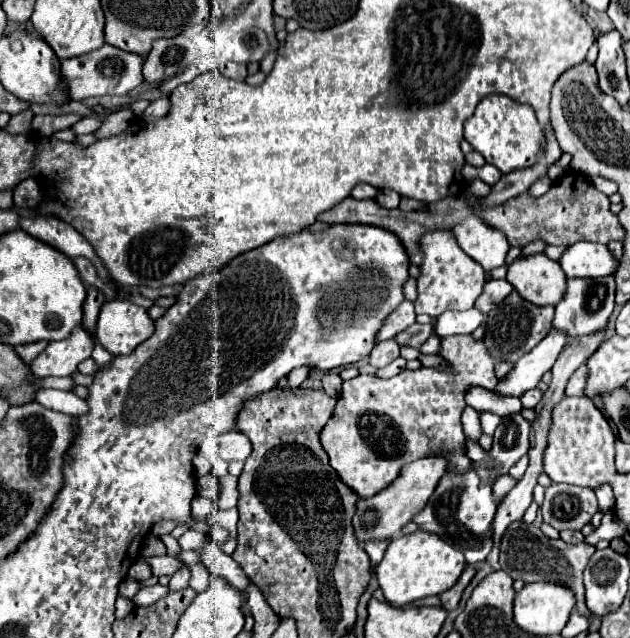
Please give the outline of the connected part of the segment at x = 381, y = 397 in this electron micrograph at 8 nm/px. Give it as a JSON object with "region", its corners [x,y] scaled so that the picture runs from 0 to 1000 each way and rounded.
{"region":[[[744,525],[703,531],[700,560],[716,569],[716,582],[668,575],[662,582],[646,578],[621,594],[570,588],[544,600],[532,647],[510,676],[510,694],[538,751],[570,779],[608,770],[633,748],[640,729],[684,713],[706,716],[713,741],[751,738],[732,672],[735,622],[754,603],[786,610],[792,594],[783,585],[779,556],[767,550],[767,538],[751,534]]]}

